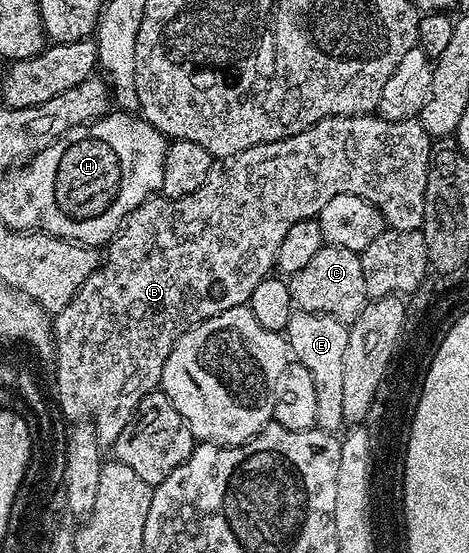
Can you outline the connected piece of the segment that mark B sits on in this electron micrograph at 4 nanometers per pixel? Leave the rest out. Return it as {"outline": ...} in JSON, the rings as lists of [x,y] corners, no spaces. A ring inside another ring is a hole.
{"outline":[[[362,113],[359,117],[330,117],[321,119],[313,127],[301,131],[292,137],[280,141],[270,141],[257,147],[249,147],[232,157],[221,157],[211,162],[209,179],[197,187],[193,195],[184,197],[150,197],[141,207],[137,207],[127,216],[123,228],[107,242],[101,257],[101,267],[85,279],[85,283],[73,295],[73,299],[53,317],[53,358],[55,357],[55,393],[59,396],[59,409],[71,420],[71,423],[90,423],[97,435],[100,446],[114,446],[115,441],[126,433],[137,407],[145,395],[156,392],[160,388],[159,380],[165,371],[165,359],[169,359],[169,351],[177,343],[177,339],[194,325],[200,325],[205,319],[221,315],[221,311],[229,311],[238,305],[247,305],[253,295],[253,287],[261,283],[276,268],[279,260],[279,248],[289,235],[289,227],[298,221],[309,221],[318,218],[321,207],[333,199],[333,195],[361,195],[373,207],[381,211],[384,222],[397,231],[422,230],[425,219],[425,183],[429,175],[429,159],[431,158],[431,142],[433,138],[425,131],[425,127],[416,118],[390,121],[378,115]]]}

